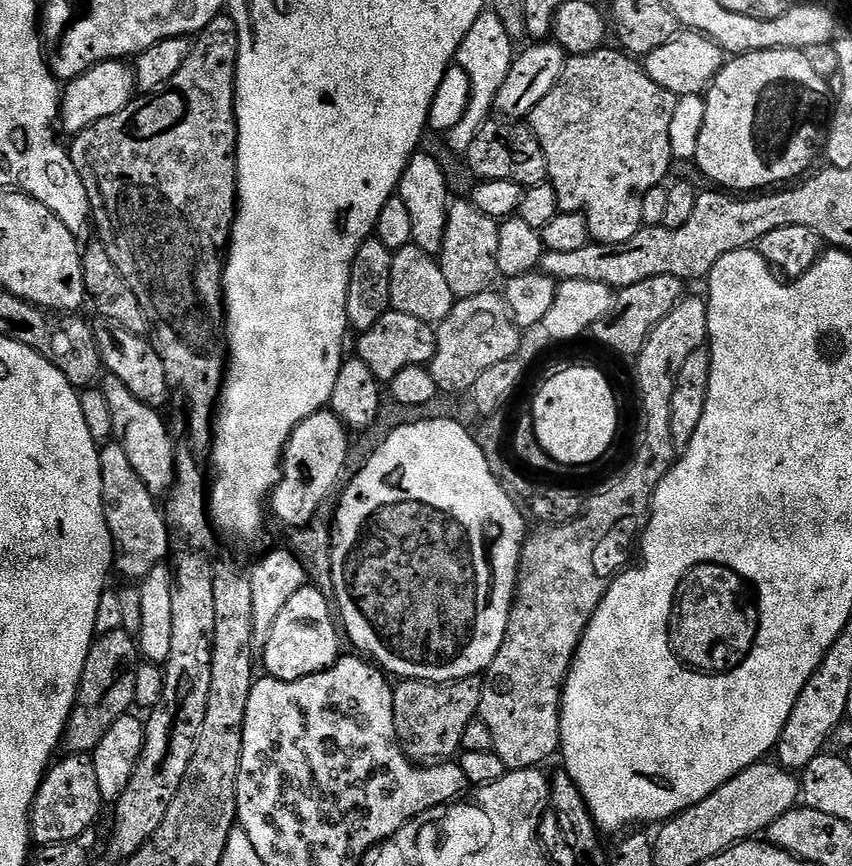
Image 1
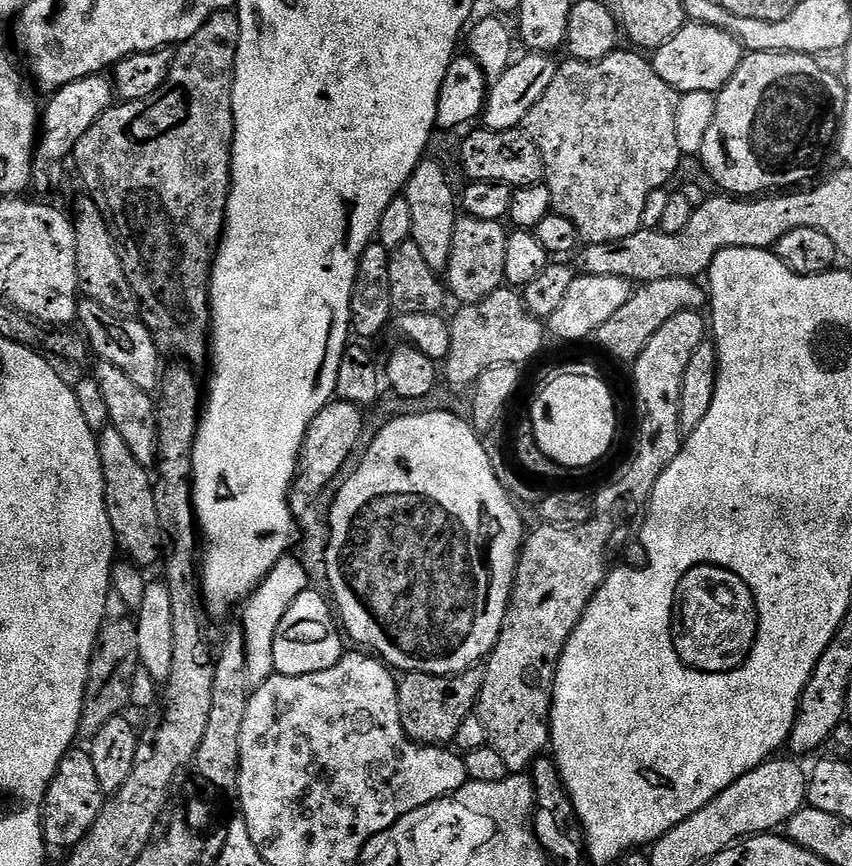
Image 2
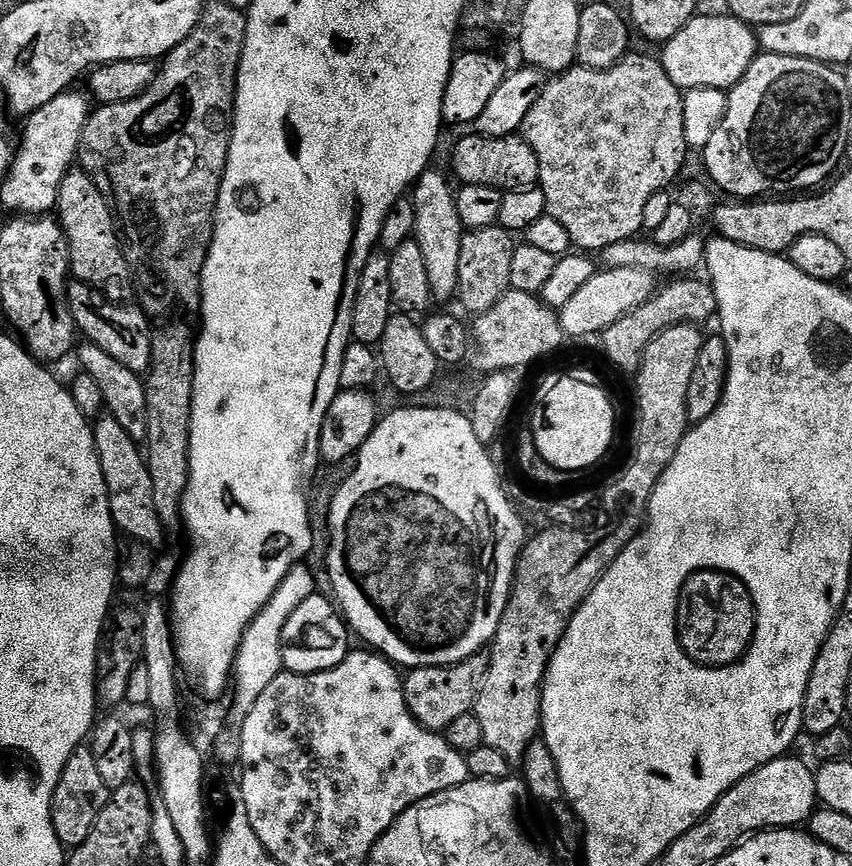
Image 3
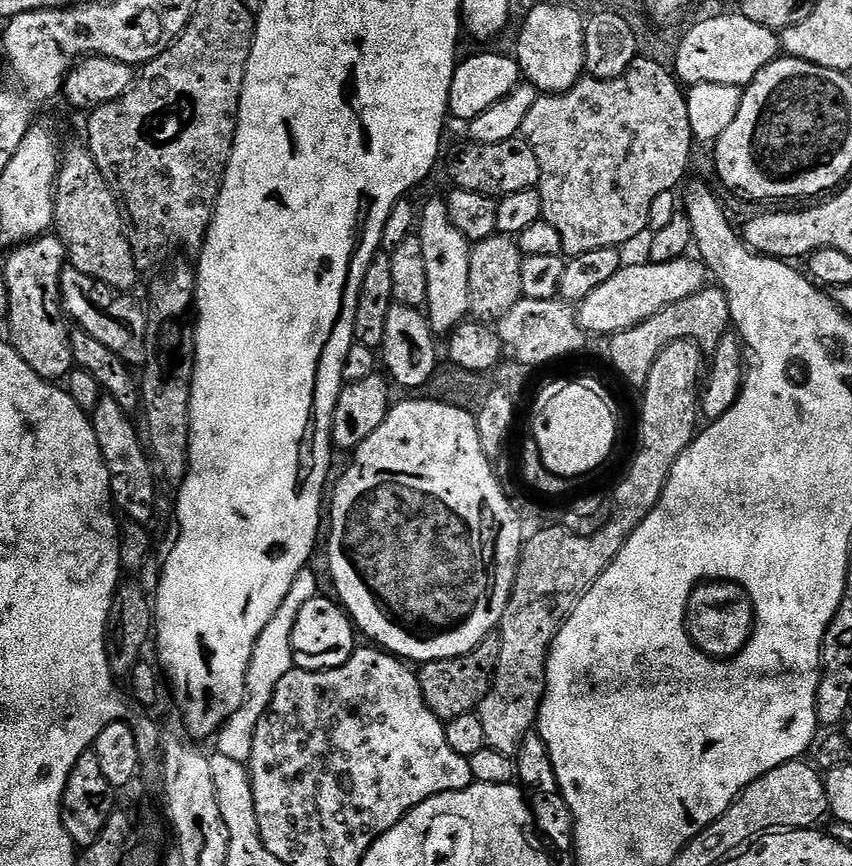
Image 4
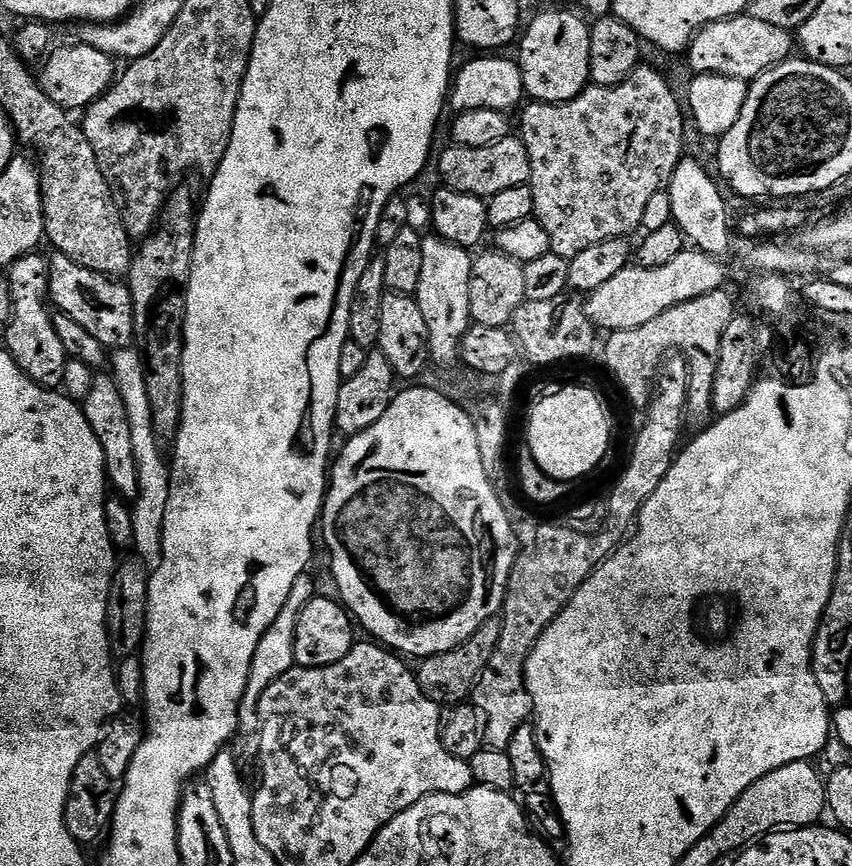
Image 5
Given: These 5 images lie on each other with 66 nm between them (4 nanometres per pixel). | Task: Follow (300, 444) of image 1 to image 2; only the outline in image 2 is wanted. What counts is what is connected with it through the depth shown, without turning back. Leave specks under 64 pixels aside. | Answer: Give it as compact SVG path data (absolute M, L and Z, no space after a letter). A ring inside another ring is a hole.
M336 398L316 415L314 422L310 422L308 437L304 440L304 450L300 453L300 466L294 485L295 491L301 492L304 498L311 498L323 492L334 478L334 474L338 474L338 469L346 462L350 450L358 446L358 438L366 423L365 413L360 412L363 412L361 405Z

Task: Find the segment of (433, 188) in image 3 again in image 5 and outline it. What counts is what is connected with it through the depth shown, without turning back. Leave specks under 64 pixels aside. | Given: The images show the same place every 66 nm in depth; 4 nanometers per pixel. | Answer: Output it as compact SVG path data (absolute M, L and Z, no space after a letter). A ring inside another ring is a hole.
M435 234L422 239L422 278L414 293L418 310L426 321L430 360L433 365L452 366L460 360L460 340L474 321L470 314L470 278L473 253L454 242L446 242Z

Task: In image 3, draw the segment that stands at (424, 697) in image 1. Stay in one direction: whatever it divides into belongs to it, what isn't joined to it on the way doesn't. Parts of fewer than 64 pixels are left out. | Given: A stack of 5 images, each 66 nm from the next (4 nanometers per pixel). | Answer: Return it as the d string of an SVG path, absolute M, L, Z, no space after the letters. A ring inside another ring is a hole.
M487 651L475 652L457 664L447 664L444 668L435 669L436 684L432 684L431 675L425 669L413 668L403 677L402 687L408 713L424 728L431 732L443 733L444 729L454 722L454 718L462 718L462 714L472 712L476 706L476 699L484 685L484 679L490 666L490 655Z

